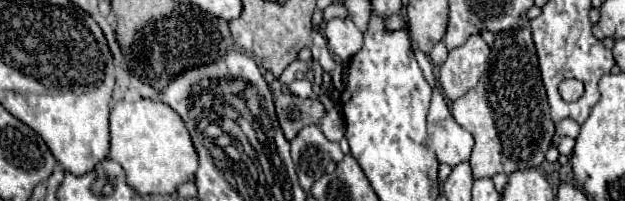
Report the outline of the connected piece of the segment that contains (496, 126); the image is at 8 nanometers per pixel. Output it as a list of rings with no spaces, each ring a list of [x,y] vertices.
[[[530,29],[496,35],[492,51],[496,51],[496,63],[488,69],[488,75],[452,103],[456,123],[472,133],[476,141],[470,157],[474,179],[538,167],[554,137],[554,123],[550,119]]]

